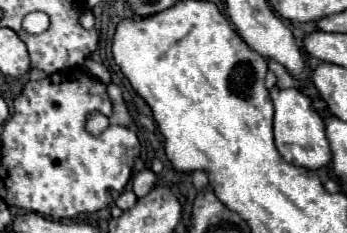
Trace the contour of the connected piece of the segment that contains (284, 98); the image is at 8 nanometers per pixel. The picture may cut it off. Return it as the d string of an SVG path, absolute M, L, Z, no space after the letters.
M277 88L271 90L271 100L275 104L275 146L283 160L287 160L293 166L303 166L309 170L319 170L329 164L331 160L331 148L325 136L325 122L321 114L313 108L311 98L299 92L297 88Z

